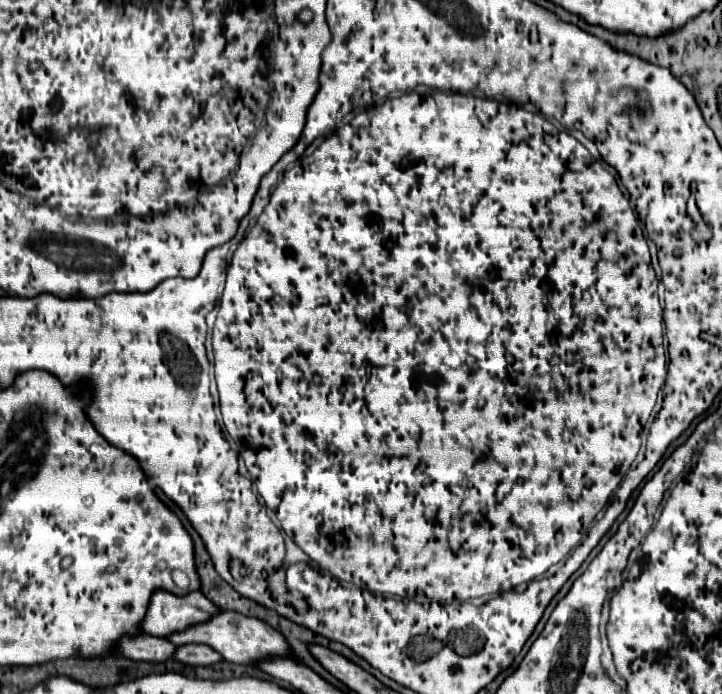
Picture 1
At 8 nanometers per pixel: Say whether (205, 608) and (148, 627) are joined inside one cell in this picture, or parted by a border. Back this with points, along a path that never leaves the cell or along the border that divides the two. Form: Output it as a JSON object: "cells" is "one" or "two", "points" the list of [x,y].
{"cells":"one","points":[[194,599],[184,611]]}

